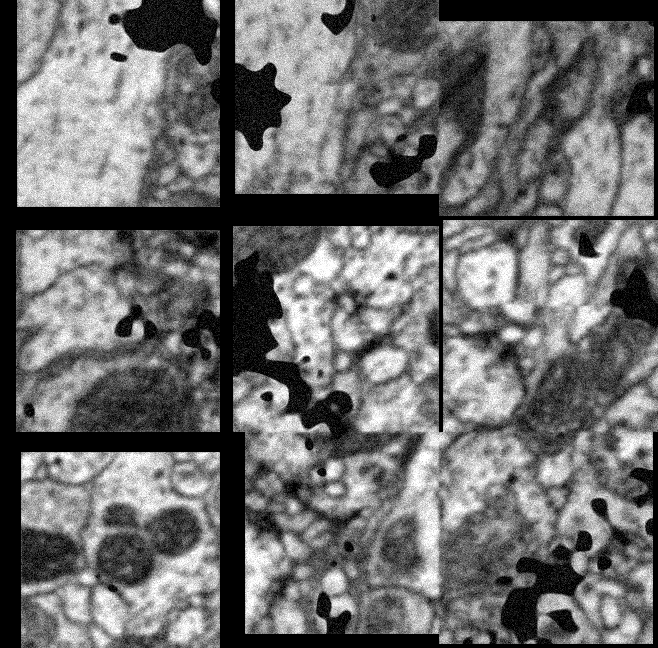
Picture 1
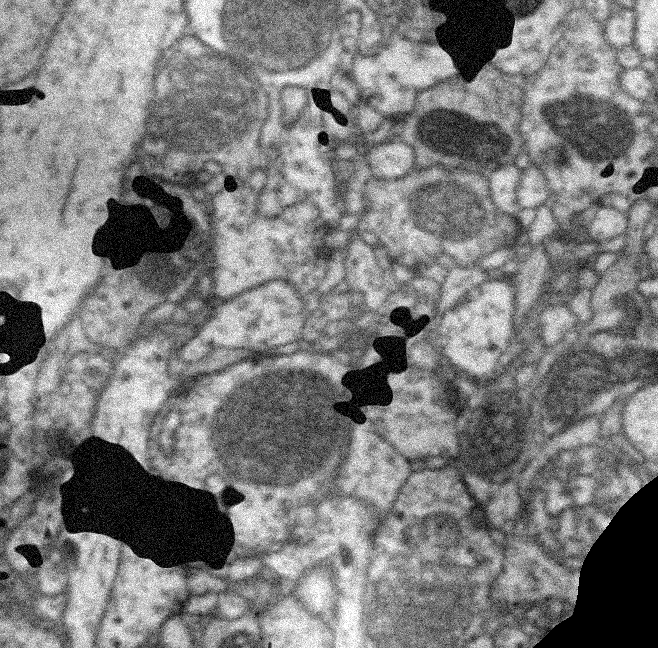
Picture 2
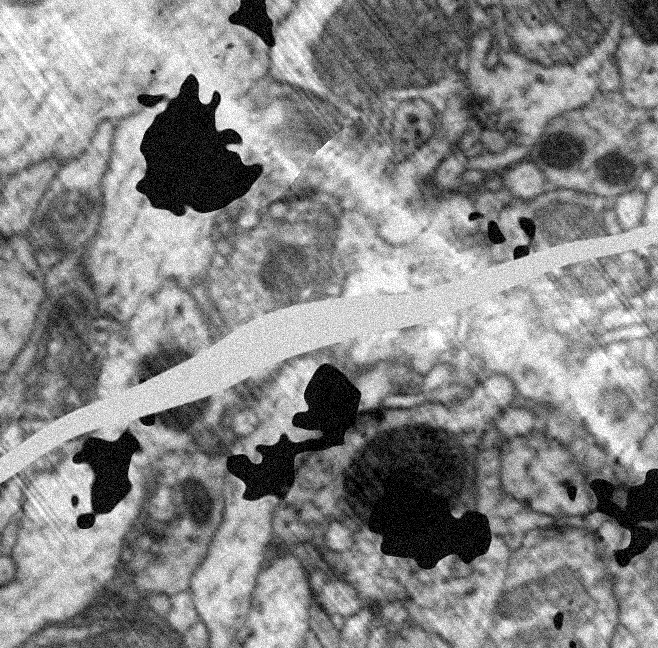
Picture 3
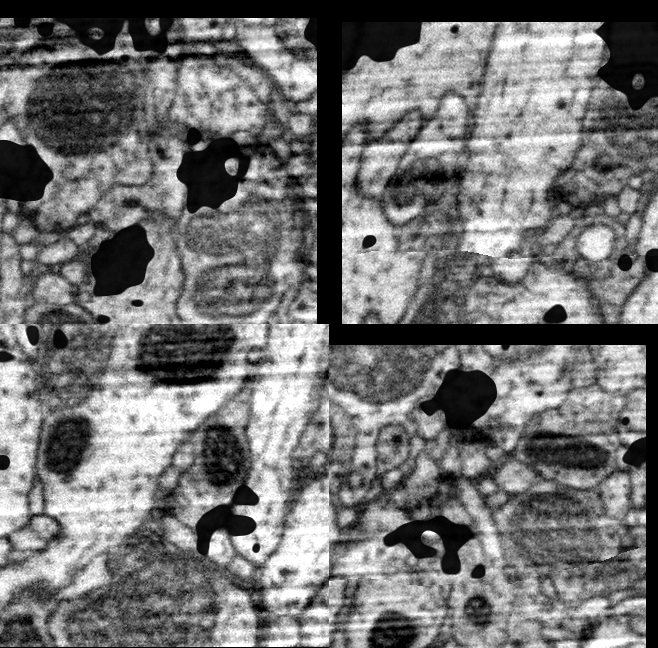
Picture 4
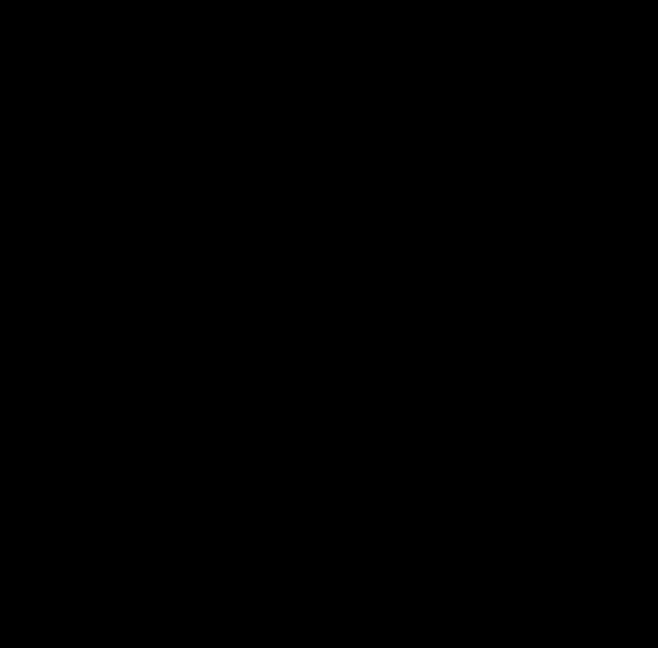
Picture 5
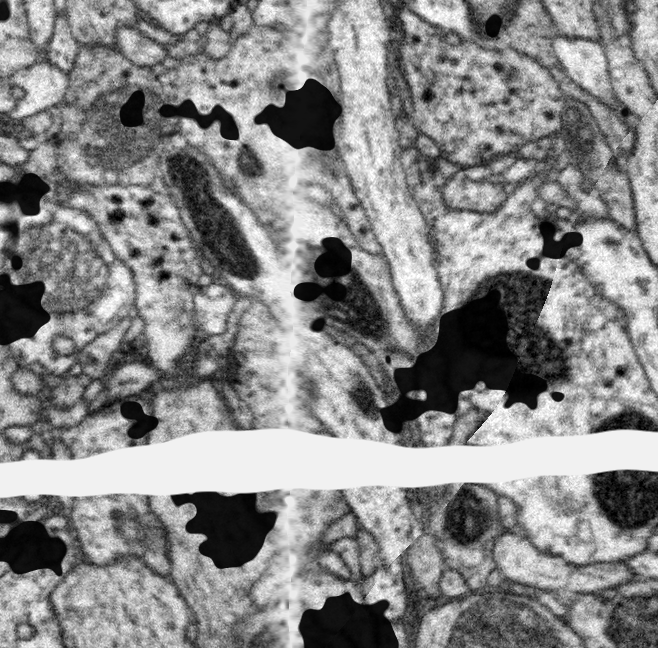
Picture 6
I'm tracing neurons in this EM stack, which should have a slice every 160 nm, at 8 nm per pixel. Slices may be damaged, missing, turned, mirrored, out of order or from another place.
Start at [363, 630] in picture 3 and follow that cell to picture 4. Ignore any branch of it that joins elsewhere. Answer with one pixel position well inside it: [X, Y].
[52, 287]

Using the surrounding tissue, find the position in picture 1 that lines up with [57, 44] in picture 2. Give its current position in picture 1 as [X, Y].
[57, 41]

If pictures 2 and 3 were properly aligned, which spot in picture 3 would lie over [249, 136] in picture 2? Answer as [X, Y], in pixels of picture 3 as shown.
[363, 152]

